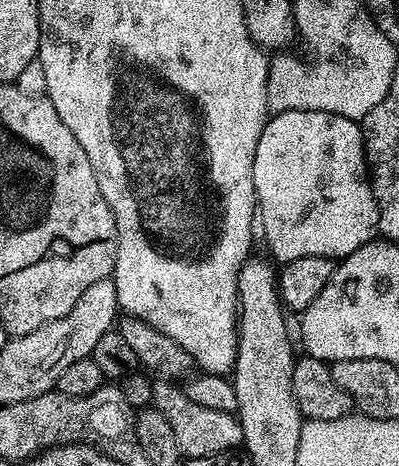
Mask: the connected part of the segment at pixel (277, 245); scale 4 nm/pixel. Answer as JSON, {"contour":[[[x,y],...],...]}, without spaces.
{"contour":[[[285,111],[276,113],[261,131],[251,167],[257,225],[263,228],[267,249],[286,263],[306,257],[342,259],[372,240],[379,224],[375,192],[371,190],[363,131],[356,122],[332,113]]]}

